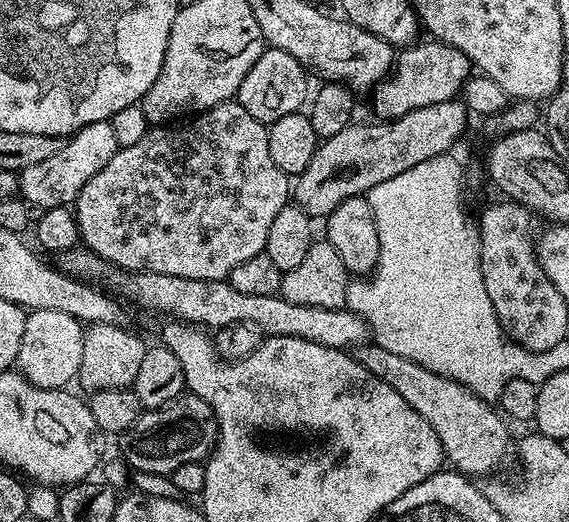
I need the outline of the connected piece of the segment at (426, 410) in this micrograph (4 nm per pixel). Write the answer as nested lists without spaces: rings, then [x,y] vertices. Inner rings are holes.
[[[373,343],[358,346],[353,350],[352,356],[368,371],[372,371],[372,375],[382,377],[384,383],[391,385],[436,431],[445,460],[449,464],[451,461],[454,464],[451,466],[457,472],[479,479],[478,477],[484,476],[485,473],[500,468],[509,453],[511,456],[511,426],[507,418],[491,402],[480,399],[475,393],[468,391],[468,387],[452,379],[444,379],[444,375],[436,375],[436,371],[428,371],[428,367],[412,363],[412,359],[392,355],[392,351],[384,351],[384,347]]]

